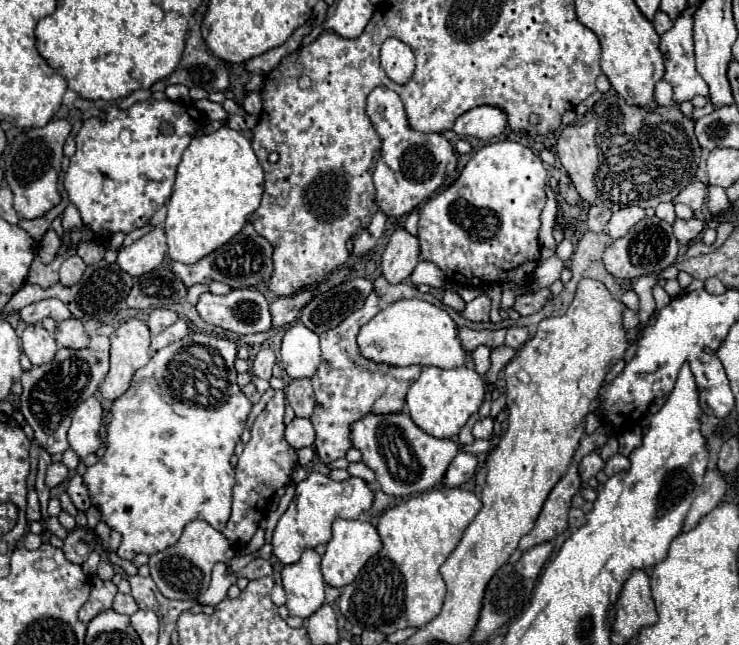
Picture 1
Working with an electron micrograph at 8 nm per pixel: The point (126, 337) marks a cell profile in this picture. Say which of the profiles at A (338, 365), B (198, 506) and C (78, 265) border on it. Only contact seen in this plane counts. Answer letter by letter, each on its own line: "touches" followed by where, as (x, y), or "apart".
A: apart
B: touches (132, 377)
C: apart

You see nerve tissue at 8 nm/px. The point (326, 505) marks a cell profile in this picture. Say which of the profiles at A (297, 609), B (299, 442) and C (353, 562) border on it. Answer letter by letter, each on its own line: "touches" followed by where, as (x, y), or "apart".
A: touches (299, 558)
B: apart
C: touches (333, 522)

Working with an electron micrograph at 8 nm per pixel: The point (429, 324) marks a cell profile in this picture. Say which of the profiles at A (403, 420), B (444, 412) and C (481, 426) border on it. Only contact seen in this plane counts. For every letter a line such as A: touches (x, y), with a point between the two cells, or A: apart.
A: apart
B: touches (442, 367)
C: apart

